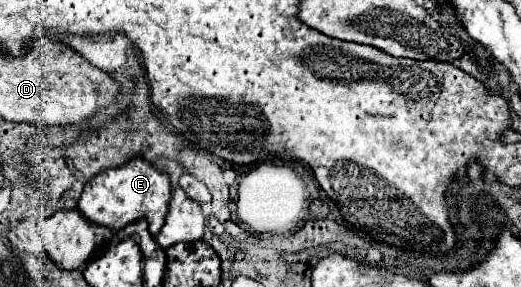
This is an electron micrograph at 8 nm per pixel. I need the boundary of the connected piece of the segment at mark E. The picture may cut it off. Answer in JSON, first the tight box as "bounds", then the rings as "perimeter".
{"bounds":[78,160,172,236],"perimeter":[[[132,160],[130,164],[124,164],[122,168],[116,168],[116,170],[112,168],[92,178],[82,192],[78,210],[88,222],[106,226],[110,230],[122,230],[124,226],[144,218],[148,222],[150,234],[156,236],[158,230],[164,226],[170,196],[172,196],[172,190],[170,190],[170,180],[166,174],[160,174],[146,160]]]}

